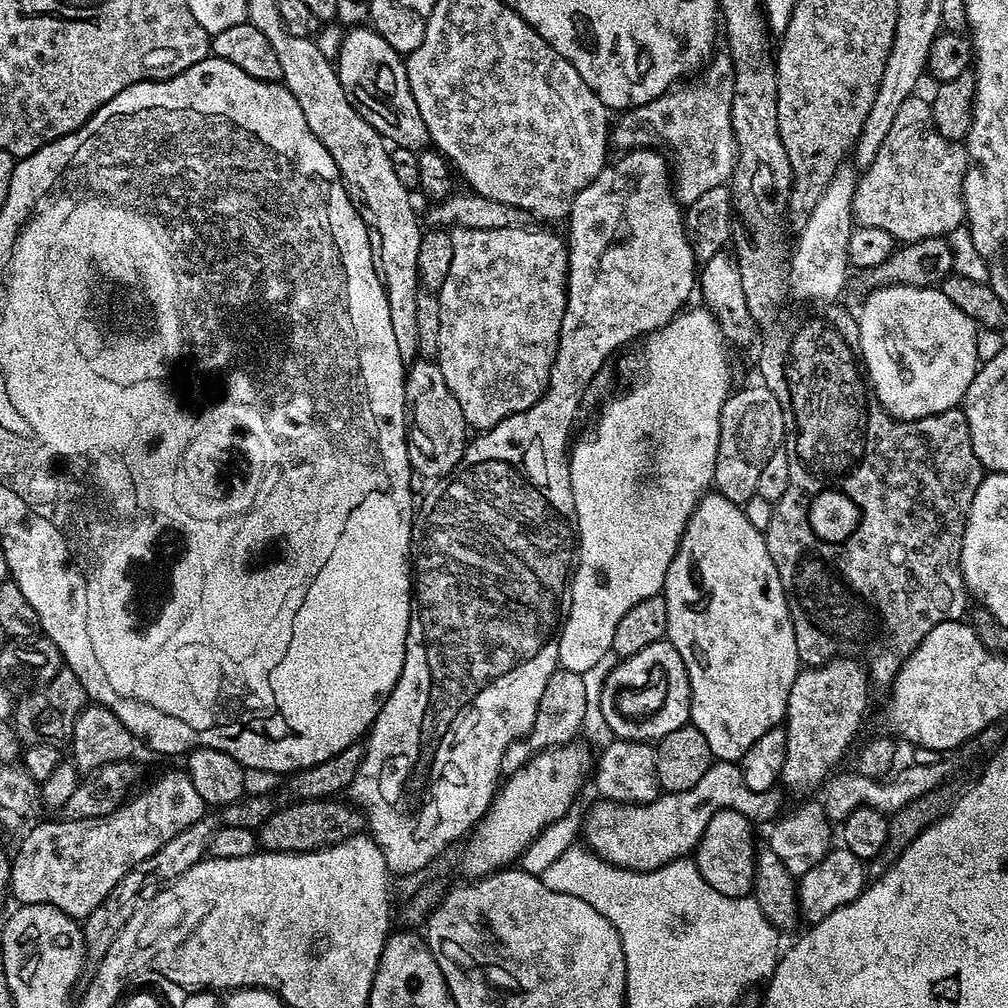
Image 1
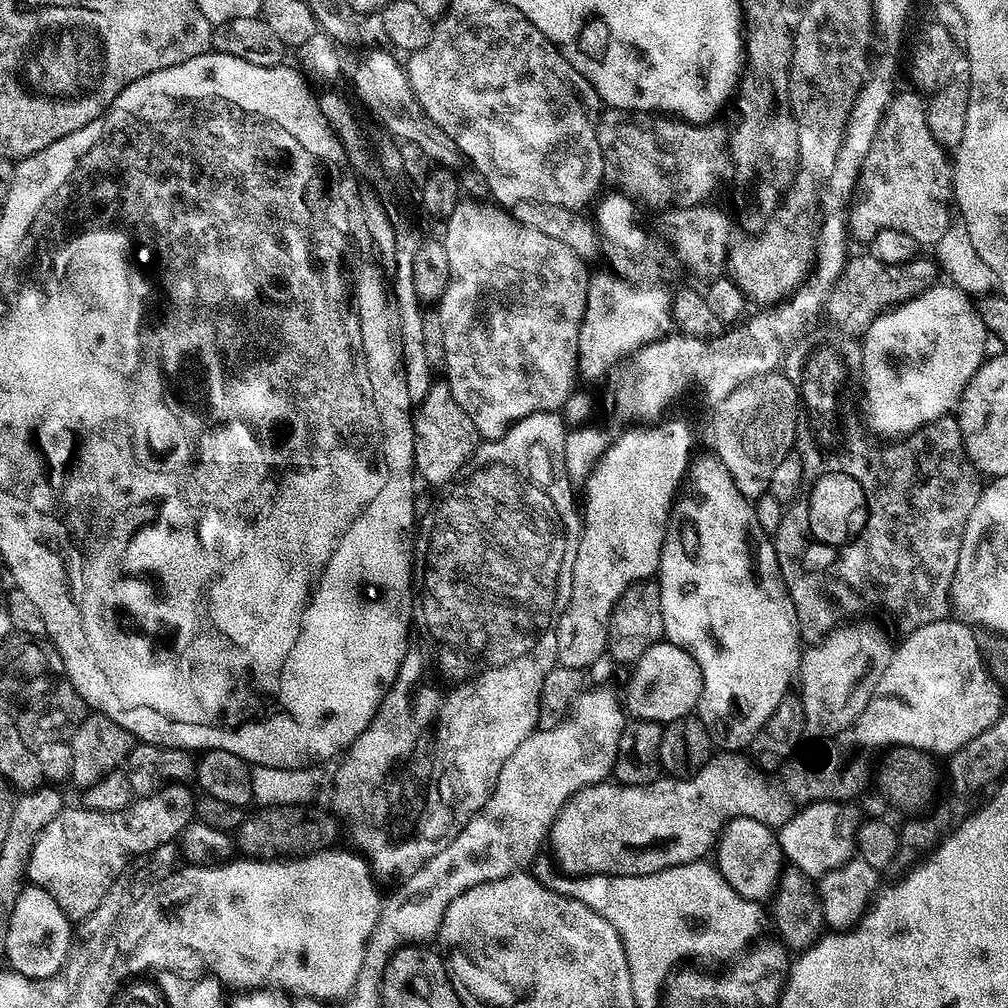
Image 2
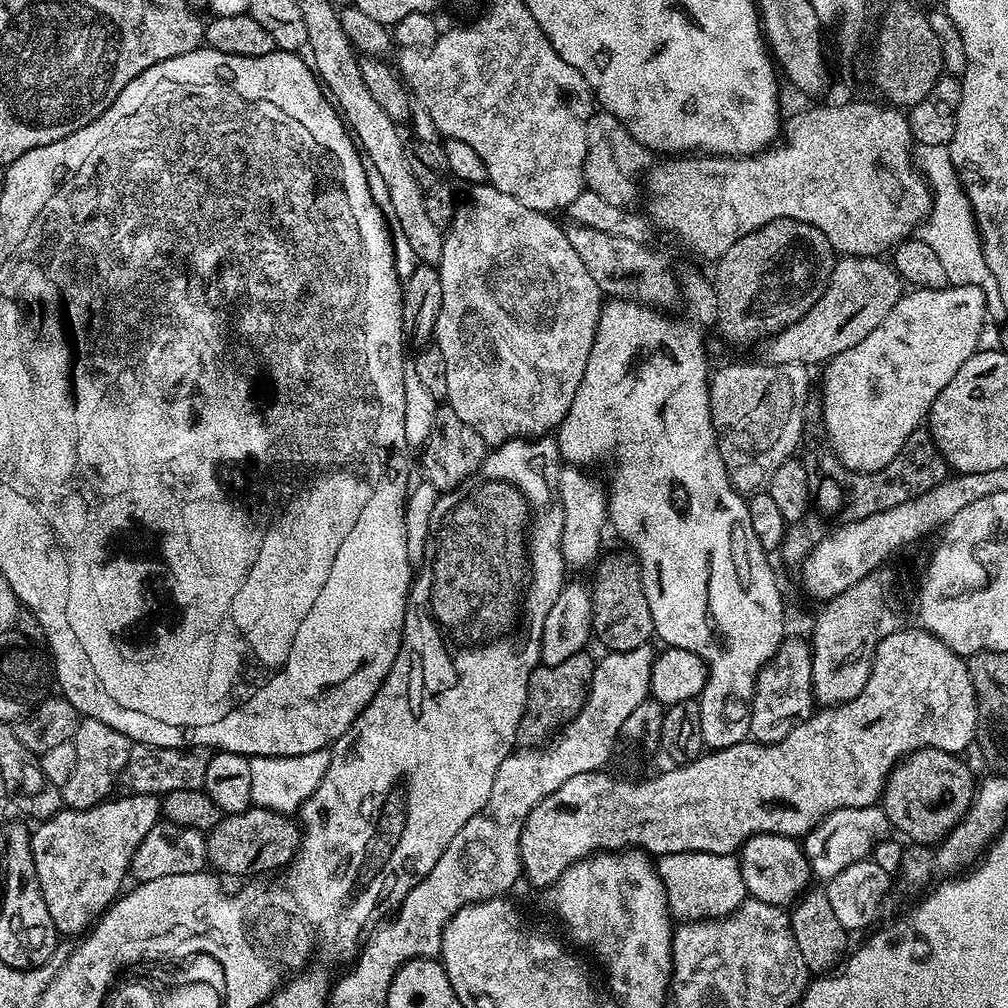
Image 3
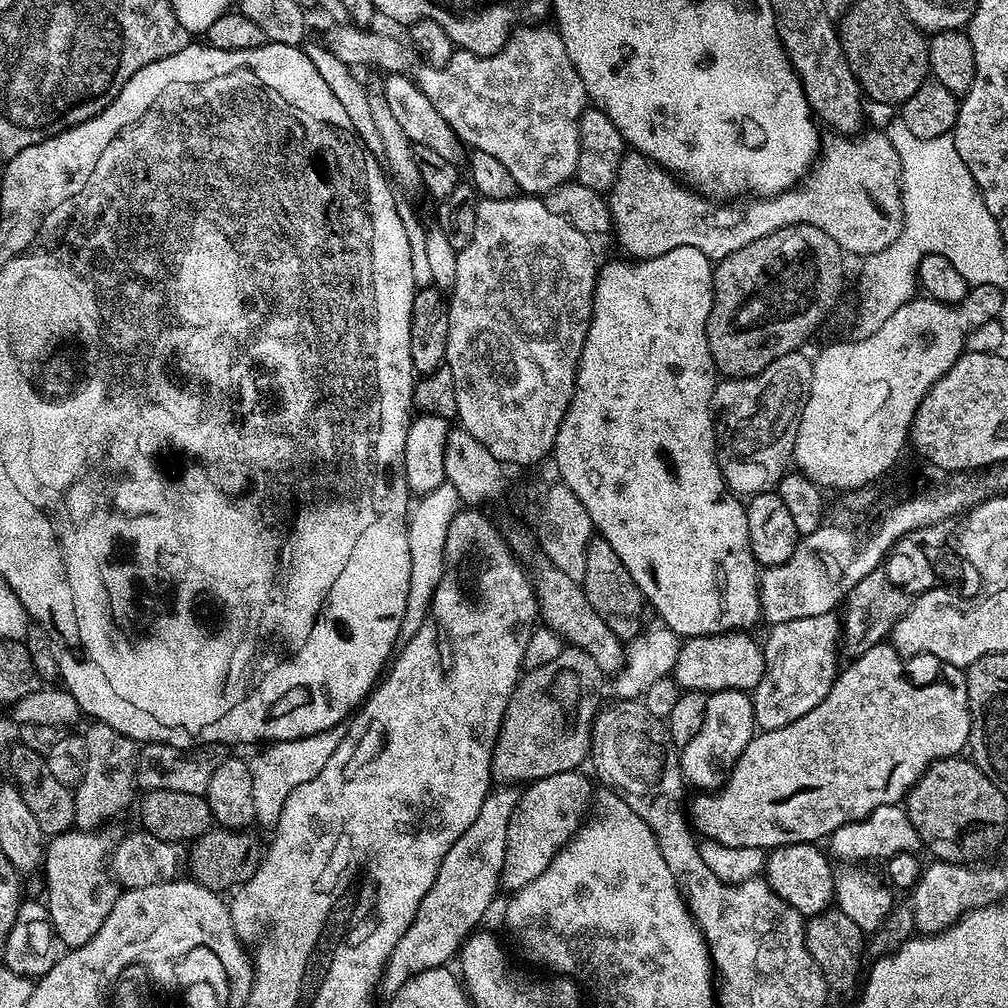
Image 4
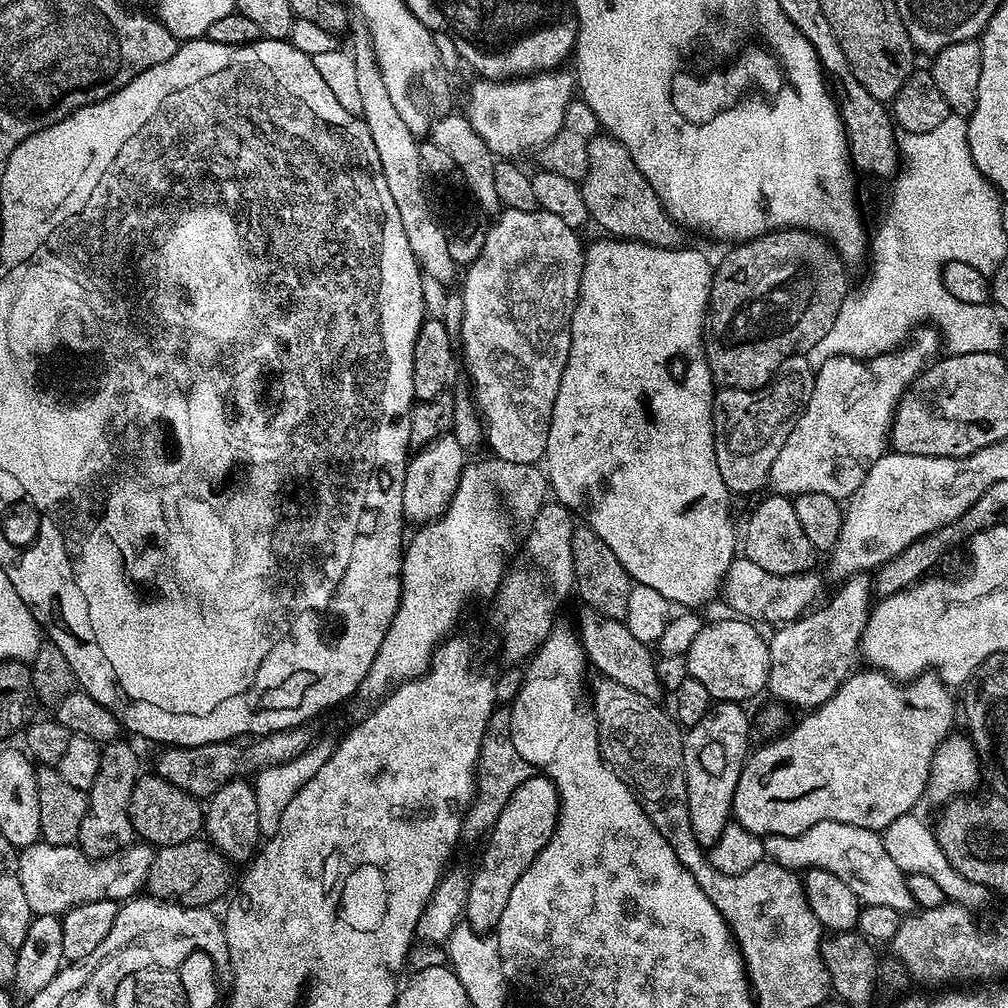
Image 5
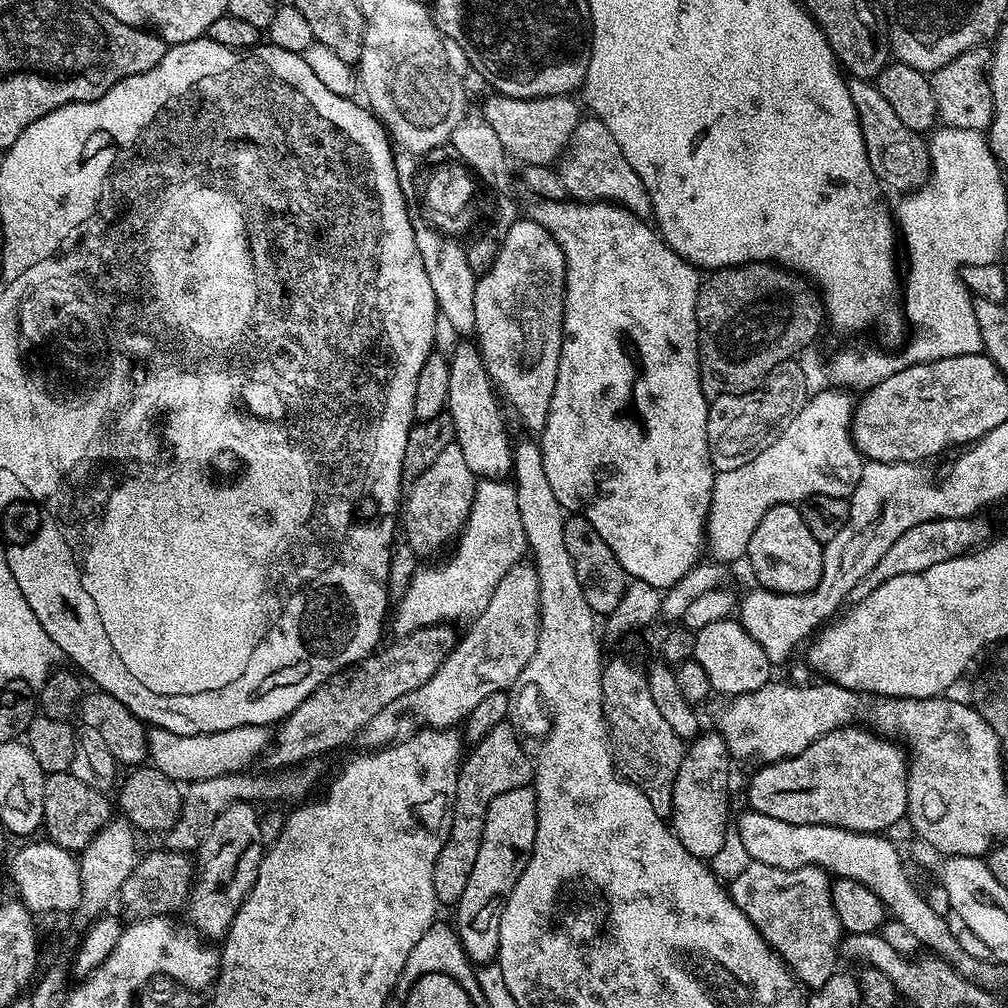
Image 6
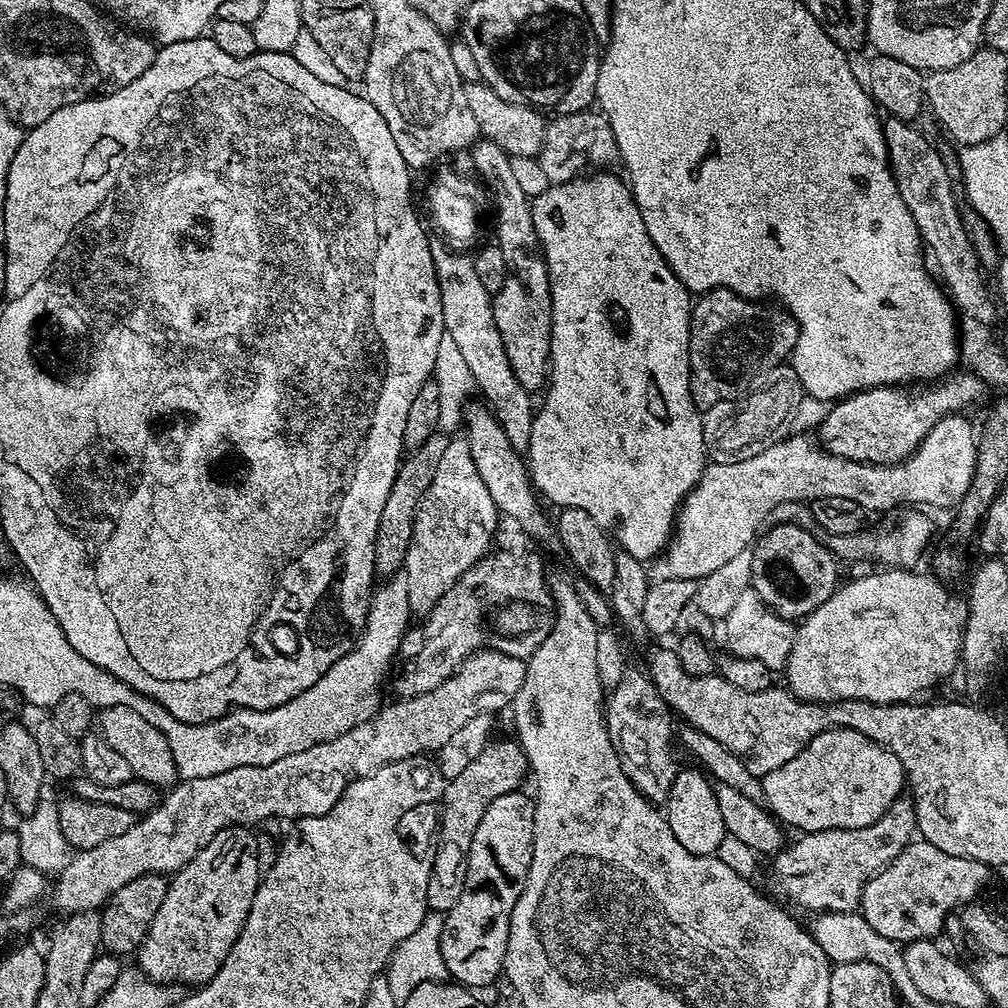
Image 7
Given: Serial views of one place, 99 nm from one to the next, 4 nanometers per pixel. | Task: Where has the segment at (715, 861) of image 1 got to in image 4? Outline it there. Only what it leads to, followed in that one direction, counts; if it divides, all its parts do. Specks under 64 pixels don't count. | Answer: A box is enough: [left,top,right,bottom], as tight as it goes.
[762,843,836,918]

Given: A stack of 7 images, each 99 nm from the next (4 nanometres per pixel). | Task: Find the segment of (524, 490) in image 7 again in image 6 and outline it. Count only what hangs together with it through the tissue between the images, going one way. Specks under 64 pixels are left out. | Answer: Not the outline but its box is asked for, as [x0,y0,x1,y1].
[446,338,513,480]

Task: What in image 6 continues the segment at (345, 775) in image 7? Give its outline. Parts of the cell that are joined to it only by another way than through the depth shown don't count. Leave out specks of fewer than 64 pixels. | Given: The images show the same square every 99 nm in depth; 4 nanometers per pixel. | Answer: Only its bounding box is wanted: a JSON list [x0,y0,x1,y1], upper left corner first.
[166,562,540,853]

